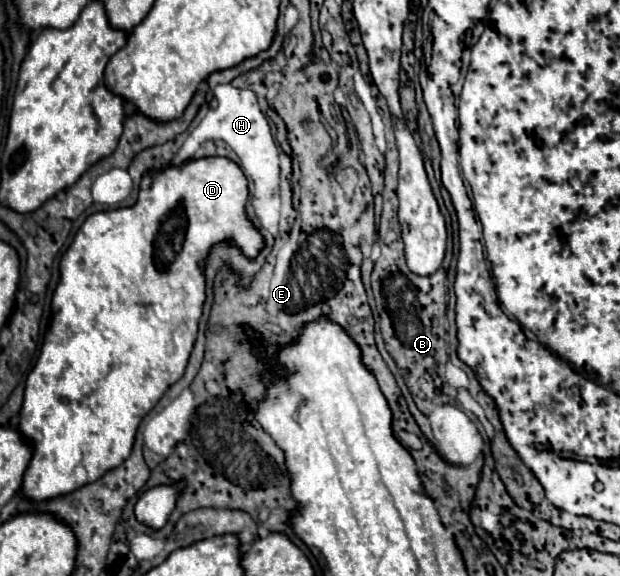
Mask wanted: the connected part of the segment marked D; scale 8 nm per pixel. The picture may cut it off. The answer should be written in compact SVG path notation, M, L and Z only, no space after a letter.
M219 156L217 158L199 158L199 160L185 162L183 166L169 166L163 172L145 174L143 182L141 182L141 192L139 192L137 204L133 208L97 212L97 214L91 214L83 222L73 244L69 246L69 250L61 258L61 280L59 280L57 290L53 292L53 302L51 302L53 322L51 322L51 328L49 328L45 342L41 346L41 356L37 360L37 366L31 370L31 374L27 376L27 384L25 384L25 398L23 398L21 418L19 418L17 428L23 436L23 440L29 446L33 446L33 454L31 454L31 460L25 470L23 484L21 484L21 492L29 500L41 502L41 500L57 498L59 494L71 494L71 490L77 490L79 486L99 480L107 470L113 470L115 466L119 466L119 462L127 460L127 454L131 454L131 446L135 442L135 432L137 432L143 416L159 402L159 398L165 394L165 390L171 384L175 384L185 372L189 354L195 344L197 324L199 324L203 302L205 302L205 276L201 270L201 262L207 258L211 244L221 242L221 240L233 240L235 246L239 246L247 258L255 258L259 254L259 250L263 248L263 236L259 234L259 230L255 230L255 226L251 226L251 222L247 222L247 216L245 216L247 198L249 198L247 178L235 162L231 162L227 158L219 158Z

